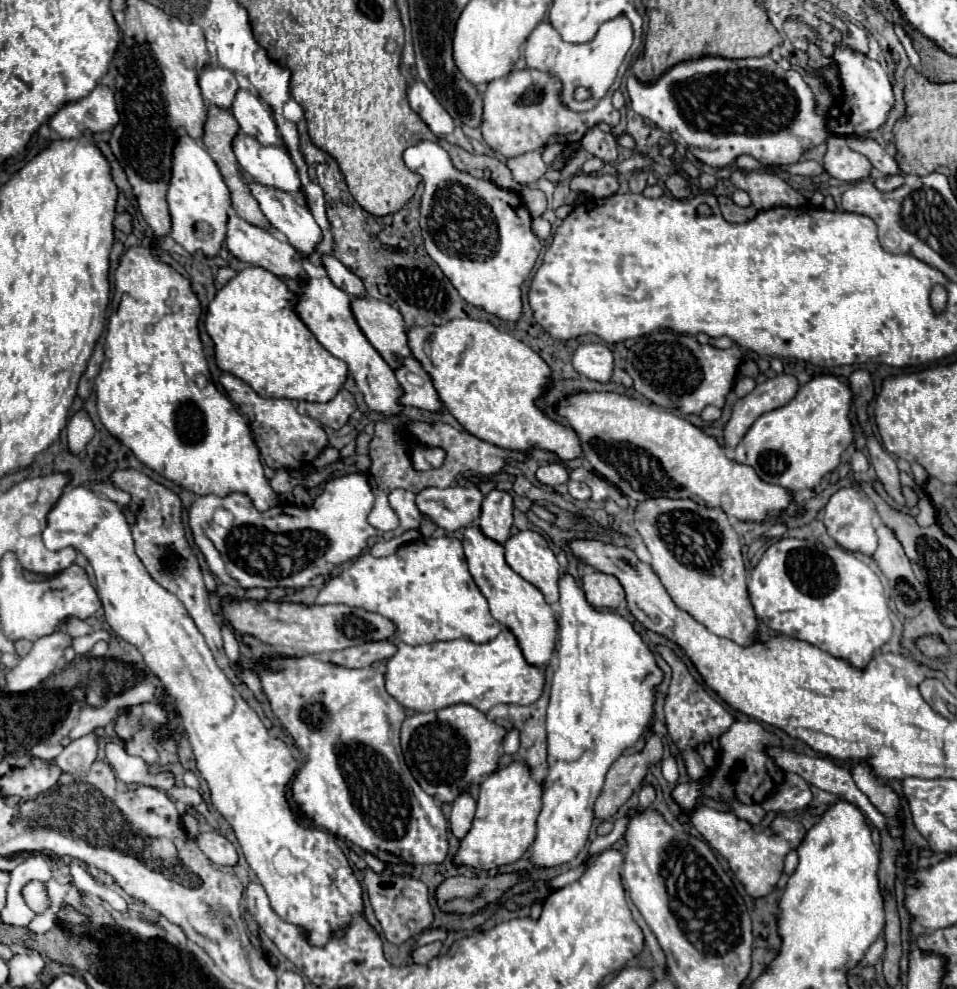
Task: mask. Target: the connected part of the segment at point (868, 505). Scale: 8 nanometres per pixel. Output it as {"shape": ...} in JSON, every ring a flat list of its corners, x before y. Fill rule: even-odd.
{"shape":[[852,486,848,488,840,488,836,490,826,508,824,508,824,524,828,528,828,534,846,550,850,552,860,552,860,554,866,554,866,556,872,556,876,546,878,546,878,538,876,538,876,532,874,532,874,508,872,508,872,502,870,498,862,492,862,490,856,490]]}

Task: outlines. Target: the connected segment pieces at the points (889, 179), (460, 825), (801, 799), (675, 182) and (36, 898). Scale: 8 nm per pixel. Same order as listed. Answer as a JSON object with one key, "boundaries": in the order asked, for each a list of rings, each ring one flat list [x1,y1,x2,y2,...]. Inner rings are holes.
{"boundaries":[[[894,174,894,176,884,176,884,178,878,178,874,180,874,186,882,192,890,192,890,190,896,190,898,186,904,184,904,176,902,174]],[[462,794,454,800,452,816,450,816,450,830,458,840,462,840,472,828,474,810,476,810,476,802,470,798,470,794]],[[786,774,784,784,778,788,778,792,768,798,762,808,774,810,774,812,790,812,790,810,804,810,812,800,810,784,800,778,798,774]],[[672,174,668,180,666,180,666,188,670,190,670,194,674,198,688,198,690,196,690,186,686,182,686,178,682,174]],[[40,880,28,882,28,884,22,888,22,896,24,896,26,904,28,904,36,914,46,912,48,906,50,906,50,898,48,898,46,886,44,886,44,882,40,882]]]}

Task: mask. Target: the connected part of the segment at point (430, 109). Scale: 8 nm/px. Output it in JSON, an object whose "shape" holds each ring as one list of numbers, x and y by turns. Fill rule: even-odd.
{"shape":[[414,80,408,88,408,100,412,102,412,110,428,124,428,128,436,136,446,136,454,130,452,116,442,108,442,104,420,80]]}

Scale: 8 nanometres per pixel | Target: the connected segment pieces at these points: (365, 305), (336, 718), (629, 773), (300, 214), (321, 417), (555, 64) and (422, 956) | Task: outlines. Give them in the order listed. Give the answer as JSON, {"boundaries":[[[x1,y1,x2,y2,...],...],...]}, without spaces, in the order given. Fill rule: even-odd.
{"boundaries":[[[354,298,352,310,368,342,380,352,392,370,398,370,402,358,412,354,402,314,390,304,374,298]],[[282,656,278,660,278,670,276,672,272,672,272,670,260,672,260,680,262,680,262,690,268,696,274,714,280,718,284,728,290,732,290,736,294,738,294,744,308,758,304,762,304,766,298,770,298,774,294,776,294,780,292,780,292,800,296,802,300,812,304,816,308,816,314,826,318,826,322,830,328,830,330,834,336,834,336,836,342,836,342,838,350,840,352,844,356,844,362,850,366,850,366,852,374,854,376,858,380,858,384,864,442,864,444,858,448,856,446,818,444,818,440,806,434,802,434,798,428,796,418,786,418,782,412,778,412,774,410,774,410,770,408,770,408,766,404,762,404,756,400,752,400,746,396,748,396,744,394,744,394,736,398,734,400,724,404,722,406,714,404,714,404,708,386,692,386,688,384,688,384,682,386,682,384,672,380,672,376,668,346,670,346,668,338,668,338,666,330,666,326,662,320,662,320,660,314,660,312,656,302,656,302,658,298,658,298,656]],[[652,734,646,740,646,746,642,752,620,756,608,770,606,782,602,788,602,794,596,800,594,814,600,820,612,818,618,808,632,796,636,788,642,786,642,780,650,768,650,764,658,764,662,760,662,740]],[[250,182,250,190,270,224,280,230,302,256,310,256,322,242,322,230,310,210,302,206,294,194,278,194,278,190,258,186,256,182]],[[342,388,336,394,336,398,332,398,330,402,326,402,326,404,308,402,308,404,304,404,304,408,306,408,306,414,310,418,318,420,322,426,338,430,348,422,350,414,356,410,356,402,354,402,354,396]],[[616,16,614,20,608,20,600,26,598,34,590,40,590,42,584,42,584,44,572,44,572,42,564,42,562,36,548,24,548,22,542,22,536,26,536,30,528,36,526,40,526,50,524,50,524,56,526,56,526,64,528,68,534,68,534,70,542,70,542,72,548,72,550,76,558,78,562,82,562,92,560,92,560,102,574,110,574,112,588,112,592,110,598,100,606,94,606,90,612,86,614,78,616,78,616,72,628,52,628,48,632,46,632,24,626,16],[582,84,586,88,592,90,592,98,586,100,586,102,576,102,572,92,574,88]],[[432,942,432,944,426,944,426,946,418,946,414,952,412,952,412,960,416,964,426,964,430,962,442,948,442,942]]]}

